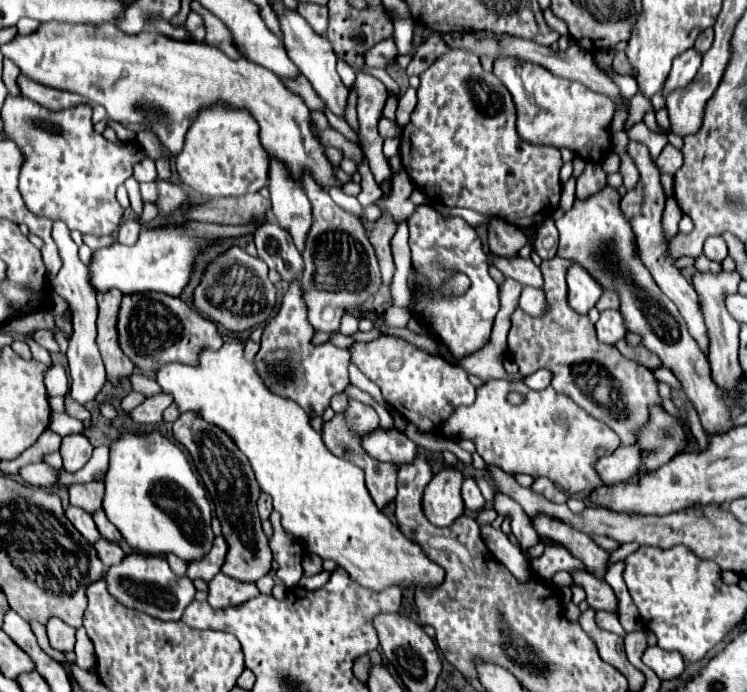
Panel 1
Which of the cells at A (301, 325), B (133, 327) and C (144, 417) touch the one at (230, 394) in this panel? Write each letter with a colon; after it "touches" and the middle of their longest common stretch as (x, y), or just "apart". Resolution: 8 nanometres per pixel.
A: touches (277, 393)
B: touches (197, 356)
C: touches (168, 394)

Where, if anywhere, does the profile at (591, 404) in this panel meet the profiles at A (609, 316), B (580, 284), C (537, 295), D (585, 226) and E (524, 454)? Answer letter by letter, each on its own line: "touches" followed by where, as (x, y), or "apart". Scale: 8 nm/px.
A: touches (599, 339)
B: touches (567, 294)
C: touches (533, 315)
D: touches (565, 258)
E: touches (588, 412)

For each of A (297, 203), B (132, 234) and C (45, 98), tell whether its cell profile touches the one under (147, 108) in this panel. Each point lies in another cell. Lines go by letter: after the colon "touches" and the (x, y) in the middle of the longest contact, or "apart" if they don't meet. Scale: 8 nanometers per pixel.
A: touches (287, 166)
B: apart
C: touches (54, 87)

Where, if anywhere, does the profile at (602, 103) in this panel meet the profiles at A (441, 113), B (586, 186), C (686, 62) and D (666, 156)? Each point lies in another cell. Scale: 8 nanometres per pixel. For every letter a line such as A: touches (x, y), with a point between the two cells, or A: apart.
A: touches (515, 115)
B: touches (594, 161)
C: apart
D: apart

